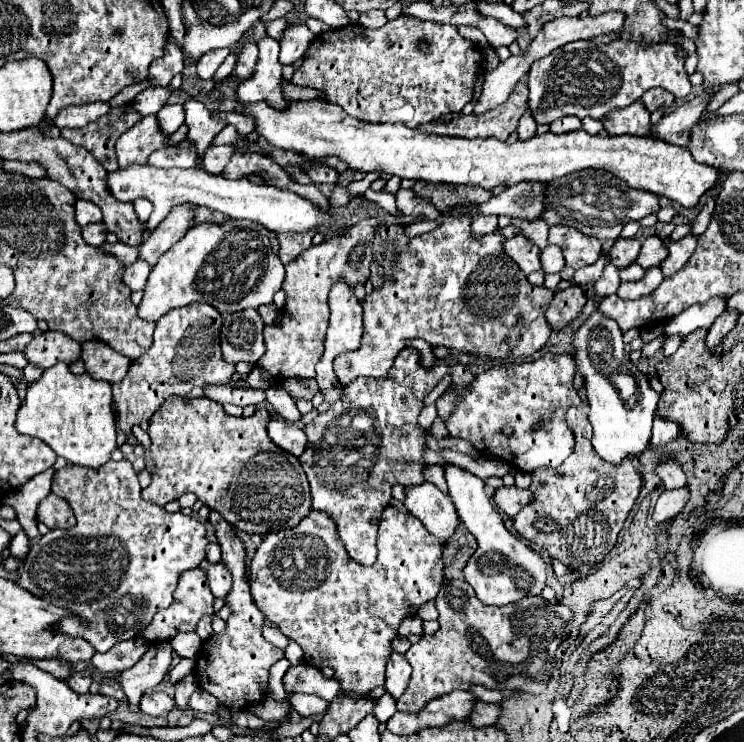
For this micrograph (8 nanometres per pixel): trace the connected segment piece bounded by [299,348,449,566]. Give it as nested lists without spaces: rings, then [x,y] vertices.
[[[405,348],[397,358],[393,368],[389,370],[389,376],[385,380],[369,380],[369,378],[357,378],[349,382],[343,390],[343,398],[339,398],[327,412],[321,412],[311,424],[305,426],[305,434],[311,440],[303,456],[299,458],[311,486],[311,498],[313,498],[313,510],[329,514],[333,522],[337,524],[337,534],[343,542],[343,548],[347,554],[365,566],[371,566],[377,558],[375,538],[377,528],[383,510],[393,500],[391,488],[395,484],[401,484],[403,488],[419,486],[425,482],[423,468],[425,462],[425,436],[427,432],[419,426],[417,418],[423,410],[425,396],[441,382],[441,378],[449,372],[449,362],[435,360],[433,368],[425,368],[421,364],[421,356],[415,348]]]

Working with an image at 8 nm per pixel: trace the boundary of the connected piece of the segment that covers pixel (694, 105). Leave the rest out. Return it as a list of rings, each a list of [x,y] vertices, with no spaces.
[[[711,92],[699,94],[691,102],[685,102],[683,106],[679,106],[679,108],[671,110],[669,114],[665,114],[661,118],[661,122],[651,128],[651,132],[657,138],[661,138],[669,144],[687,146],[689,144],[689,132],[699,122],[699,116],[707,108],[709,100],[711,100]]]

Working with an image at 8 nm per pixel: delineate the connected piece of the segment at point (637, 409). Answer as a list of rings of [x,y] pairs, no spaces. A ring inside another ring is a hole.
[[[595,310],[591,318],[575,332],[573,346],[577,348],[575,352],[575,362],[577,362],[577,372],[585,378],[585,388],[587,388],[587,398],[589,398],[589,422],[593,426],[593,448],[595,452],[609,464],[619,466],[625,458],[637,458],[651,440],[651,426],[659,402],[659,394],[649,386],[647,376],[643,376],[635,366],[631,366],[631,361],[625,356],[623,332],[619,330],[615,320],[609,320]]]

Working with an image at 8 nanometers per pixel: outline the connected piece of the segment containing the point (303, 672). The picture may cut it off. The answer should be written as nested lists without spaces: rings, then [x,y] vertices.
[[[307,664],[289,668],[283,678],[283,684],[285,684],[285,690],[317,694],[319,698],[327,702],[331,702],[341,692],[341,684],[337,678],[325,678],[317,668],[307,666]]]

